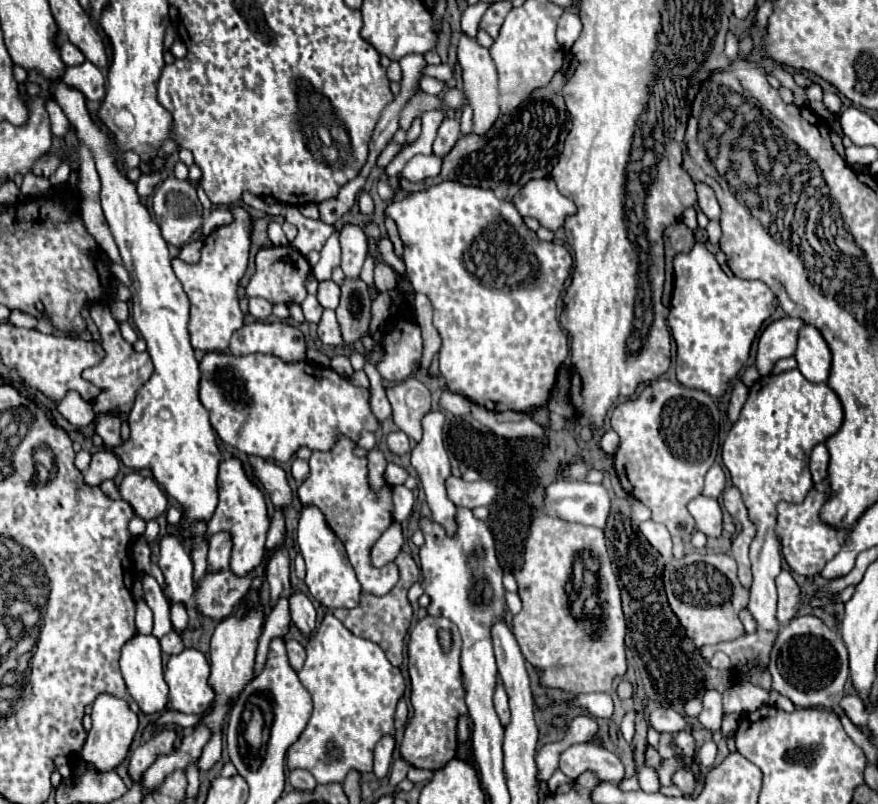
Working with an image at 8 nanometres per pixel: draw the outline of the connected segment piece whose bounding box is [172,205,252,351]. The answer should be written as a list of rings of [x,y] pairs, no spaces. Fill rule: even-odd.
[[[232,205],[232,223],[218,227],[204,239],[200,263],[184,263],[174,257],[172,267],[176,277],[180,279],[188,299],[190,299],[190,321],[188,333],[192,347],[198,351],[226,351],[230,345],[230,337],[244,325],[244,313],[238,301],[238,283],[248,267],[250,255],[250,237],[252,237],[252,217],[240,207]]]

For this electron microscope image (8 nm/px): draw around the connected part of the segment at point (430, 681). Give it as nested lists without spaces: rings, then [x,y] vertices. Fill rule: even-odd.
[[[428,615],[418,621],[418,625],[410,631],[408,671],[412,681],[410,703],[414,707],[414,715],[406,725],[404,739],[400,745],[400,755],[412,767],[434,771],[444,767],[450,759],[456,757],[456,747],[458,747],[456,717],[466,713],[462,673],[460,673],[460,633],[450,619]],[[438,629],[452,631],[454,645],[450,653],[444,653],[440,649],[440,643],[436,639]]]

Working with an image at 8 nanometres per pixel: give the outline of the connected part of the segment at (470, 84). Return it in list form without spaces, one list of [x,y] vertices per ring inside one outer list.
[[[466,35],[460,37],[458,63],[462,67],[464,95],[466,95],[468,105],[474,111],[474,115],[472,115],[472,133],[486,133],[486,129],[490,129],[490,125],[494,125],[494,121],[500,115],[500,109],[498,109],[498,87],[496,87],[496,67],[492,63],[490,55],[488,55],[488,49],[480,47],[476,43],[476,39],[470,39]]]

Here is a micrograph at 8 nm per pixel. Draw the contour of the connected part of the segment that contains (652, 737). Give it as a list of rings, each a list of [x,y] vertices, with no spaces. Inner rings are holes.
[[[654,709],[648,717],[648,721],[652,723],[650,731],[648,731],[648,743],[654,745],[654,749],[658,747],[658,739],[662,731],[670,731],[670,733],[678,733],[680,729],[686,729],[686,717],[682,713],[676,713],[674,709]]]

